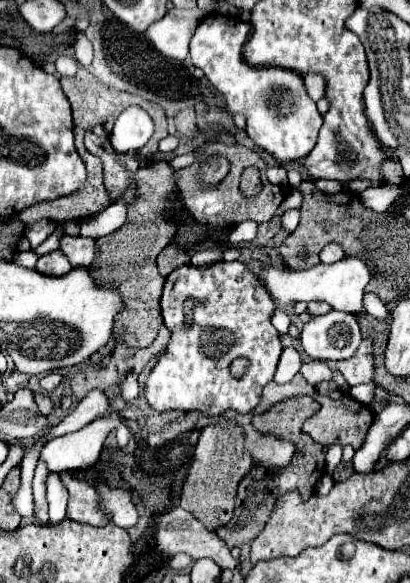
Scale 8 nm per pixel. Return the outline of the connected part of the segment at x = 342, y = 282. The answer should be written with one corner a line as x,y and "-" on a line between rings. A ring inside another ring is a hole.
341,258
335,264
317,264
309,270
279,270
275,266
263,266
263,276
265,276
265,288
271,294
271,298
275,300
275,316
273,316
273,326
277,328
279,334
287,334
289,324
291,324
291,316
285,312
285,306
293,302
327,302
331,304
331,308
335,310
343,310
343,312
353,312
353,314
363,314
363,294
365,294
365,286
371,280
371,274
365,266
365,262
361,262
359,258

